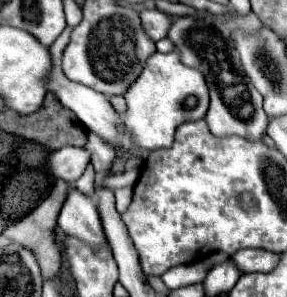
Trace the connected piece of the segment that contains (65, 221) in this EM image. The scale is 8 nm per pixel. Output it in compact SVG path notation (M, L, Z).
M71 187L67 193L57 225L61 231L79 237L91 247L101 247L103 243L107 243L101 229L101 219L97 219L97 207L93 197L85 197L75 187Z

